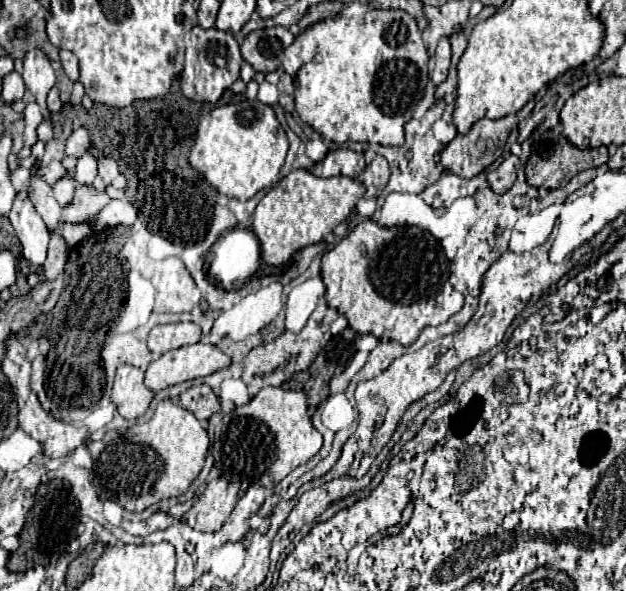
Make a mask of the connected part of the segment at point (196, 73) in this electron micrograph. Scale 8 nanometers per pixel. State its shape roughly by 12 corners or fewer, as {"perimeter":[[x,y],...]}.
{"perimeter":[[193,26],[181,90],[215,104],[239,78],[233,34]]}

